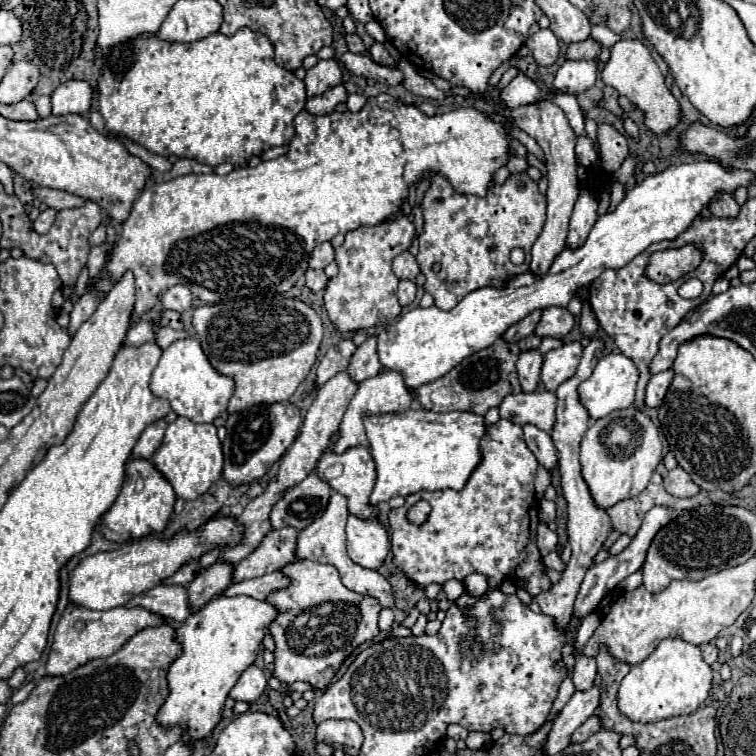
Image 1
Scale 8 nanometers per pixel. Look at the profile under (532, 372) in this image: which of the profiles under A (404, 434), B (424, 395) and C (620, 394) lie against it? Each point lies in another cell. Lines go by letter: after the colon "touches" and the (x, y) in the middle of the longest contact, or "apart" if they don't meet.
A: apart
B: touches (517, 372)
C: apart

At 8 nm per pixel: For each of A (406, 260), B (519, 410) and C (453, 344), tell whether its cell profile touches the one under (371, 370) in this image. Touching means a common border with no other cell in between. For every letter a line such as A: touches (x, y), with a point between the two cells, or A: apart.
A: apart
B: apart
C: touches (377, 353)

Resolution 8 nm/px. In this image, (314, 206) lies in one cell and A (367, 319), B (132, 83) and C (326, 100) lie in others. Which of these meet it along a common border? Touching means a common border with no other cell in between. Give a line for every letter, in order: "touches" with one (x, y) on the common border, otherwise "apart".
A: touches (364, 225)
B: touches (294, 127)
C: touches (318, 114)

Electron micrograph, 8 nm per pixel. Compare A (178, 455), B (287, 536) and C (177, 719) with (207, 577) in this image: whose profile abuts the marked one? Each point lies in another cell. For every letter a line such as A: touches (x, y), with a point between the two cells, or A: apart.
A: apart
B: touches (232, 573)
C: touches (208, 602)

